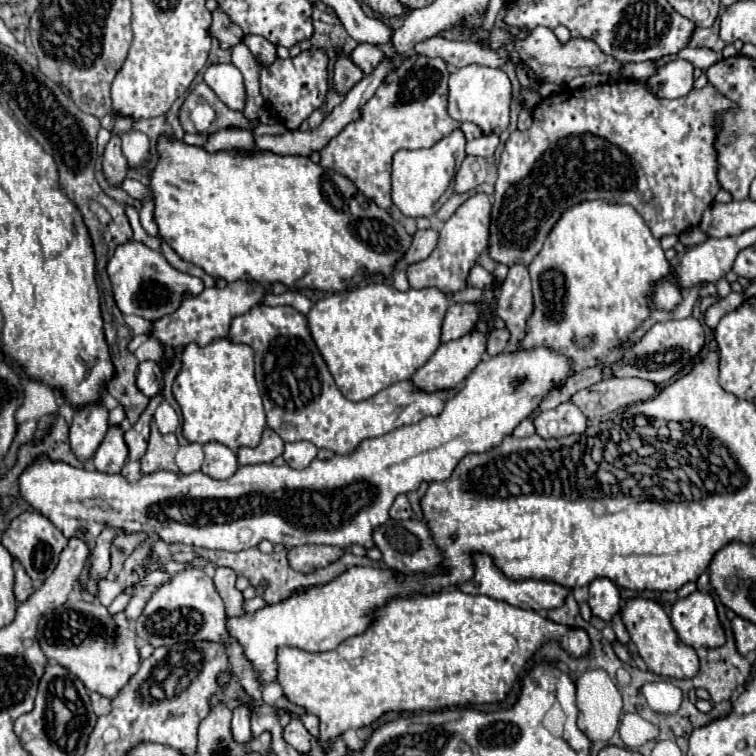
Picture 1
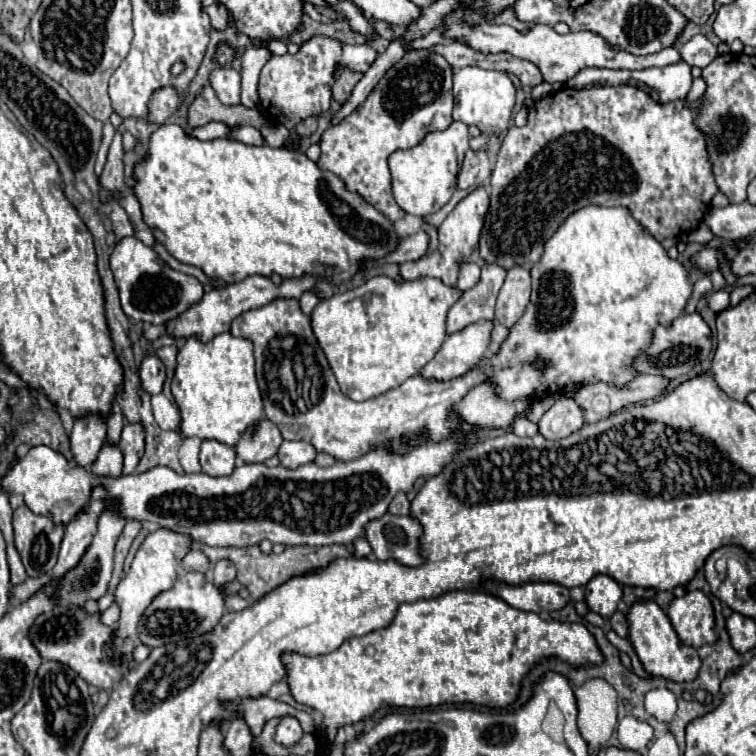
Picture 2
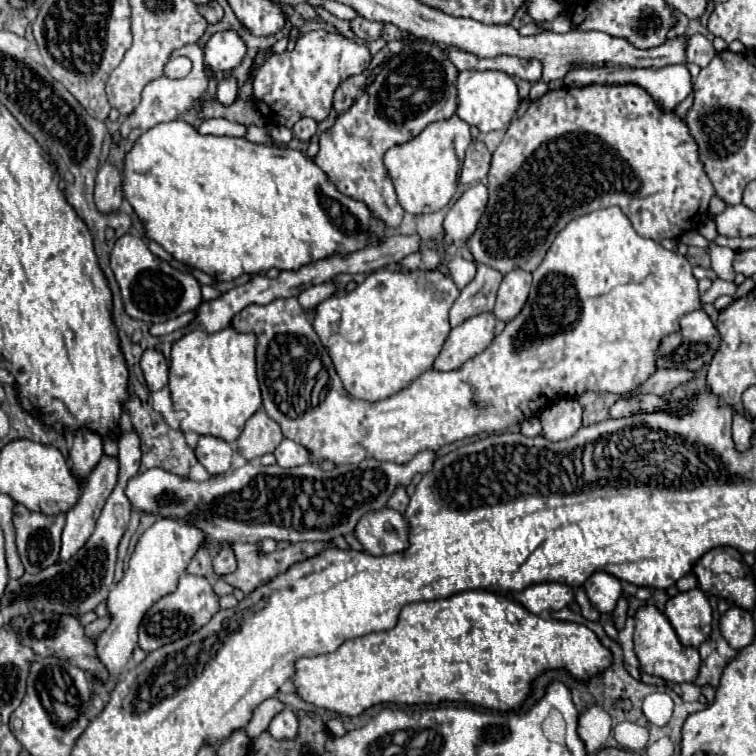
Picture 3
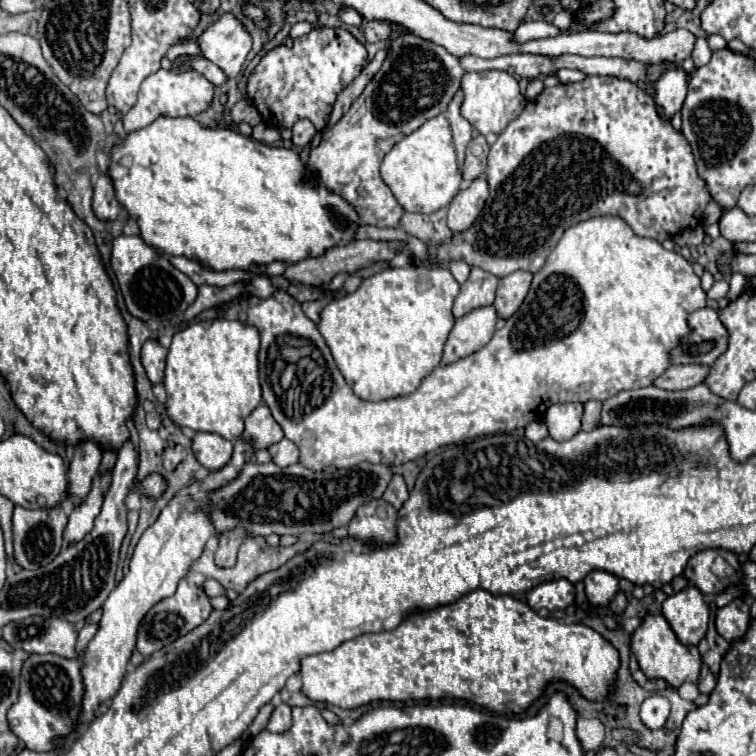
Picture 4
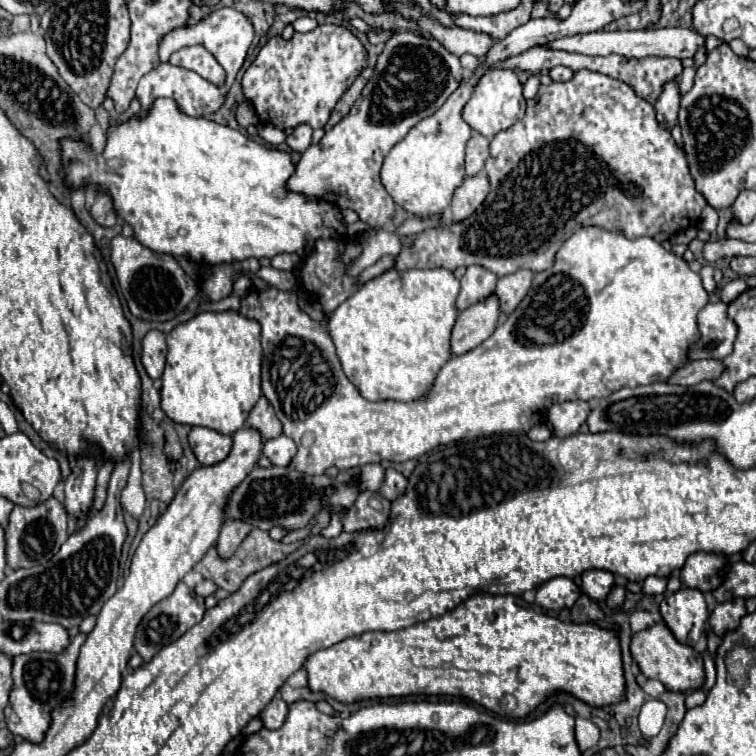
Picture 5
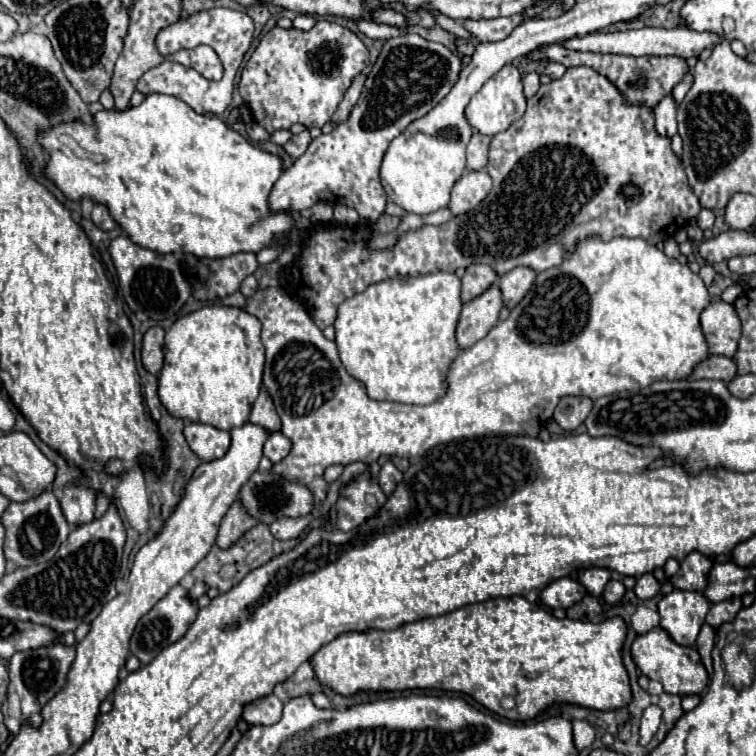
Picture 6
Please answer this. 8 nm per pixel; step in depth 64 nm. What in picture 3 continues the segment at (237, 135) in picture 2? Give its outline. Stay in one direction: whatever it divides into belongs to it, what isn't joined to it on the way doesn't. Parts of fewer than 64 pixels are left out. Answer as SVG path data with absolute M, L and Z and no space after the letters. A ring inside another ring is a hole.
M248 126L246 128L246 140L254 142L254 144L266 144L268 142L268 134L264 128L258 128L258 126Z

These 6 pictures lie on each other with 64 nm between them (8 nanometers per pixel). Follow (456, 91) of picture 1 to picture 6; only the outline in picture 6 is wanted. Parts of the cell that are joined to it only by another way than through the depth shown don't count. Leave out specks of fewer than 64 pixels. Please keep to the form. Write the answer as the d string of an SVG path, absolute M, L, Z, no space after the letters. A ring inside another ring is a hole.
M506 64L492 78L488 78L488 82L480 88L480 92L472 96L472 100L466 106L466 120L480 134L494 136L498 132L504 132L516 118L524 114L524 110L526 110L526 98L522 94L522 76L516 70L516 66Z

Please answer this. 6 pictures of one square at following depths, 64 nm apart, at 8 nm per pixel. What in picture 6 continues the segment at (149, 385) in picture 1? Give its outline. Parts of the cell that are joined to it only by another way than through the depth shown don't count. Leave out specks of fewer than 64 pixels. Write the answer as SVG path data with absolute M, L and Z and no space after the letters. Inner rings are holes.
M158 326L150 328L144 334L142 364L150 374L154 374L154 376L160 374L160 368L164 364L164 330Z

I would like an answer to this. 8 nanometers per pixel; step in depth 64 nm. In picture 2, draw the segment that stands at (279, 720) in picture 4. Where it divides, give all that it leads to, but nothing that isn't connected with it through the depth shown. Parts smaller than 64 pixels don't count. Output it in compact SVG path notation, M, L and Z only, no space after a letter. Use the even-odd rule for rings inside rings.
M282 718L282 722L276 726L276 742L284 746L294 746L302 738L302 728L296 718Z

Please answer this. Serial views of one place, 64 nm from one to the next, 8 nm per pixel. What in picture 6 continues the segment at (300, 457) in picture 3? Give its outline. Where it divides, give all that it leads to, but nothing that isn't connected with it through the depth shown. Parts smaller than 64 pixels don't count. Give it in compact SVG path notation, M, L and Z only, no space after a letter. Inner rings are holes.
M282 432L270 434L268 440L264 442L264 456L270 458L274 464L284 460L284 456L288 456L290 450L292 450L292 442Z

